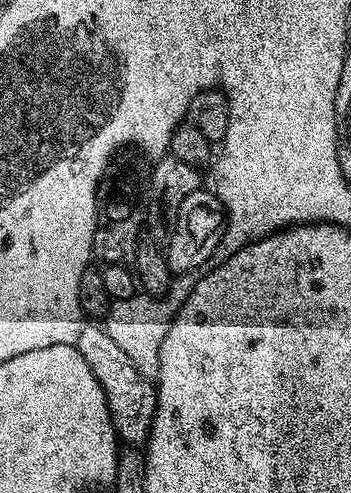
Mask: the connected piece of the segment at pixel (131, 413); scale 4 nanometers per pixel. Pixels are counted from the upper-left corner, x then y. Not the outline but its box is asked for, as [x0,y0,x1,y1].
[75,323,157,447]

